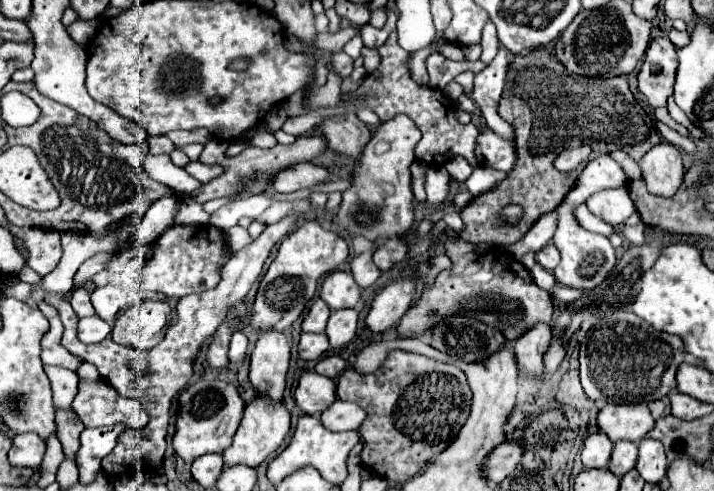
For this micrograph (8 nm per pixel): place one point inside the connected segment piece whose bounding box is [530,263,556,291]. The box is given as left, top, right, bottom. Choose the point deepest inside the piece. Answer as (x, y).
(544, 280)

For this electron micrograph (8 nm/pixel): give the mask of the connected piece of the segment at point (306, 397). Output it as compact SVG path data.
M308 371L300 377L294 399L302 413L320 415L336 401L336 383L330 377L318 375L316 371Z

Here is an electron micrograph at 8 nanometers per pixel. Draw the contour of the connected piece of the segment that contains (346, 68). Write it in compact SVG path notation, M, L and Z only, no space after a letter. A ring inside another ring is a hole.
M344 51L332 55L332 67L334 67L334 71L336 71L338 75L342 75L342 77L348 77L348 75L352 73L352 61L354 61L354 59L352 59L350 55L346 55Z

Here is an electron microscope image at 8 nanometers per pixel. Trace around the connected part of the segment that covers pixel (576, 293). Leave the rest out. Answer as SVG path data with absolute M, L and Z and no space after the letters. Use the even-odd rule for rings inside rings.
M557 284L553 289L552 295L557 300L564 301L566 303L571 303L581 297L581 292L577 289L572 289Z

